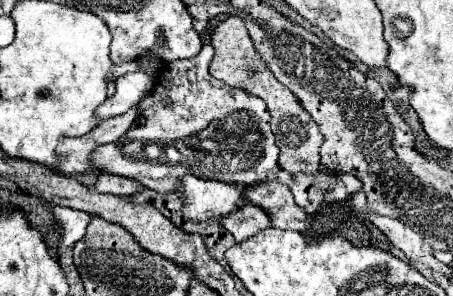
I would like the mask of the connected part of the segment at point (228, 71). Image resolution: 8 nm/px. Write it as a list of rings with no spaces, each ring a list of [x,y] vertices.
[[[228,16],[226,20],[222,20],[210,32],[210,46],[216,50],[216,54],[210,62],[210,74],[214,78],[224,80],[226,84],[230,84],[234,88],[256,94],[258,98],[262,98],[266,102],[268,112],[272,116],[272,132],[276,136],[276,146],[280,148],[280,158],[278,158],[280,168],[284,168],[292,176],[300,176],[300,174],[318,176],[318,178],[322,178],[324,188],[332,190],[336,186],[336,176],[326,176],[320,172],[320,152],[318,150],[322,144],[322,134],[320,134],[318,126],[314,124],[312,116],[308,116],[308,112],[300,106],[296,96],[272,76],[268,64],[262,60],[262,56],[254,48],[252,40],[248,36],[248,30],[244,26],[244,20],[238,16]]]

